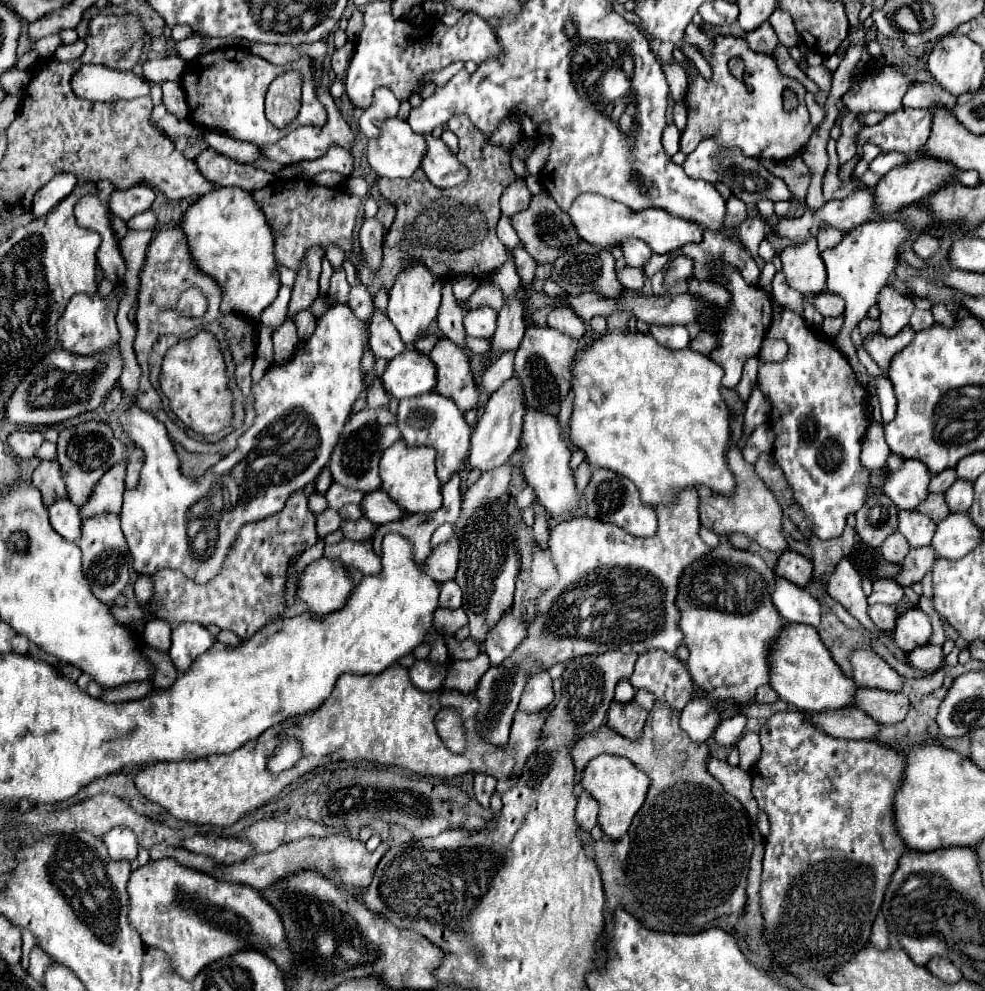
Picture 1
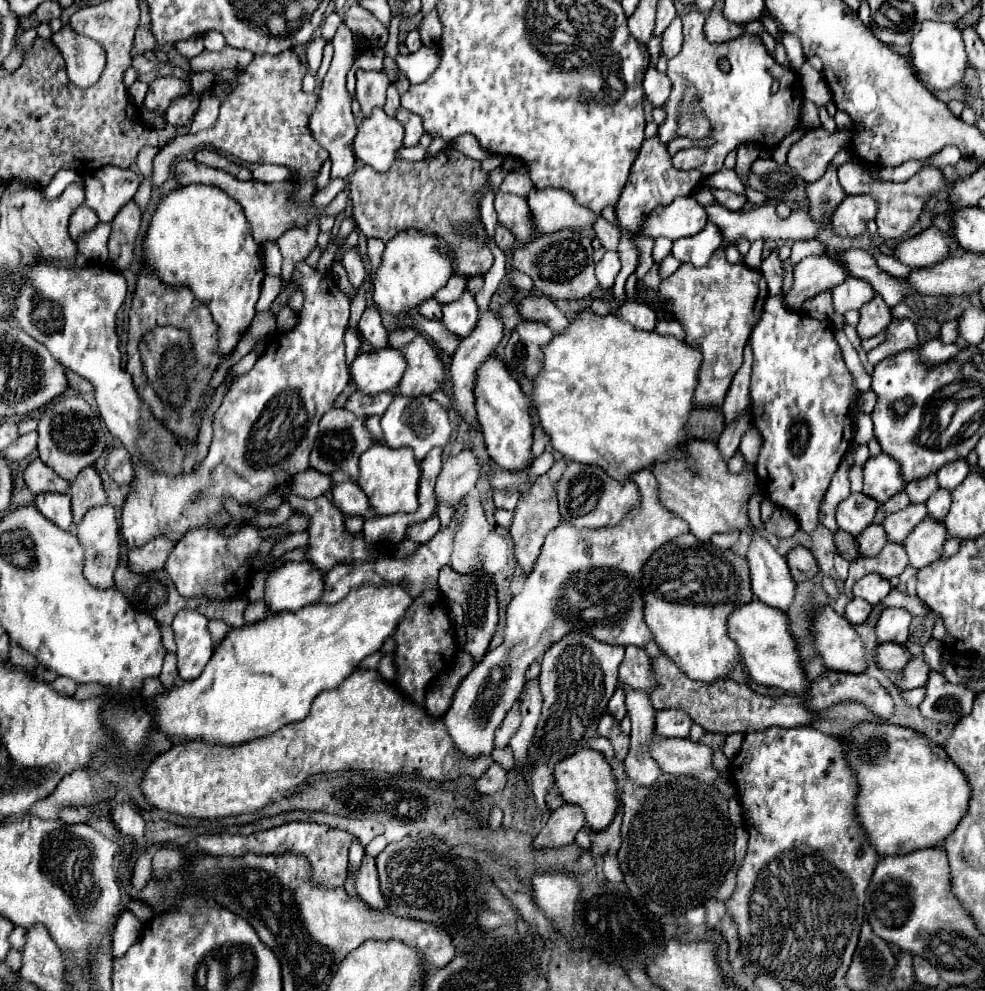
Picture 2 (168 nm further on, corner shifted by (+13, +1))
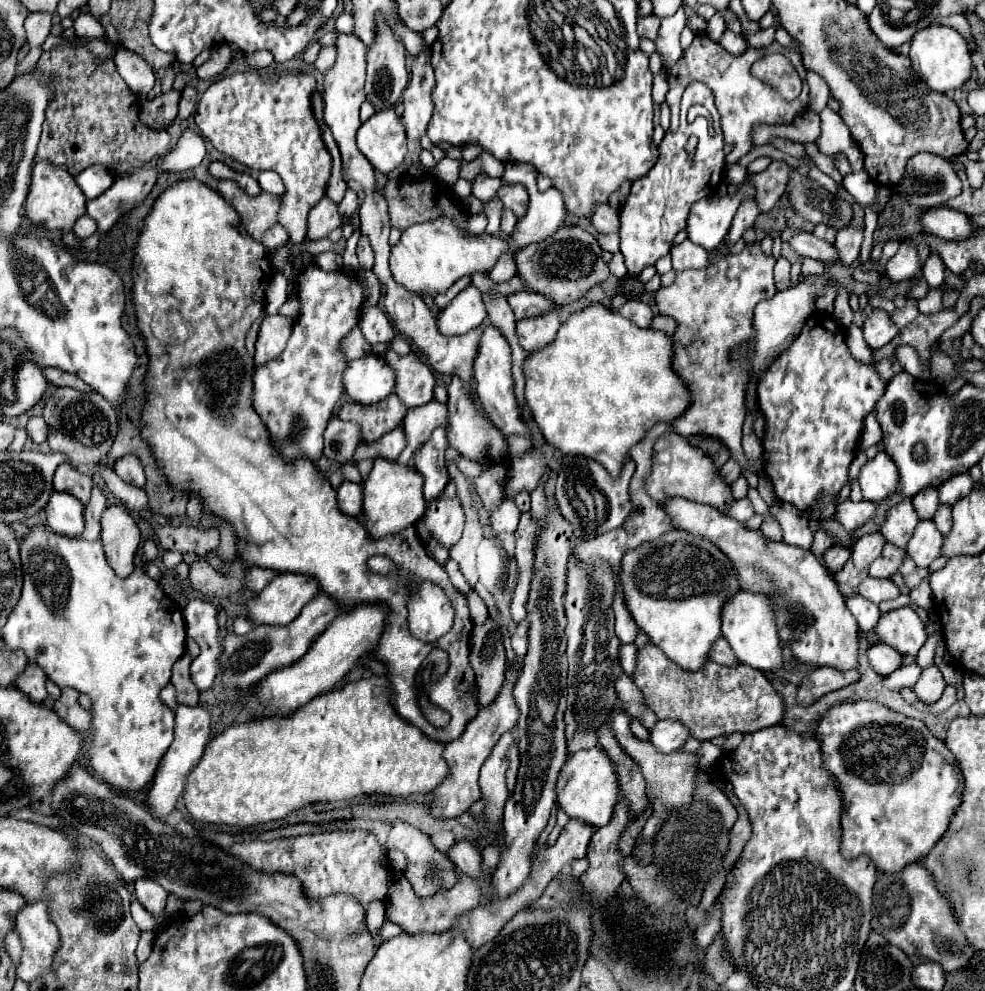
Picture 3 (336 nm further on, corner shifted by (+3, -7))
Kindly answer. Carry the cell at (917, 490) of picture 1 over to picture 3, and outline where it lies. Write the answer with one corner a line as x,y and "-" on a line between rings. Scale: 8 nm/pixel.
878,450
878,454
862,466
858,482
864,500
880,502
886,496
894,494
894,488
898,484
898,468
884,450

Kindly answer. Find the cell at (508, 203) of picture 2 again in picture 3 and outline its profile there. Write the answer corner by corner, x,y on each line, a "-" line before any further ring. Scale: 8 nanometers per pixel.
502,184
498,190
498,198
502,200
504,208
510,208
518,218
526,214
528,208
528,192
522,184

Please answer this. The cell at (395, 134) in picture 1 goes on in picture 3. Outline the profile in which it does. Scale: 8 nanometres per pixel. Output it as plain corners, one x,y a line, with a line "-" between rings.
392,108
376,112
358,130
358,148
380,172
402,164
406,154
406,130

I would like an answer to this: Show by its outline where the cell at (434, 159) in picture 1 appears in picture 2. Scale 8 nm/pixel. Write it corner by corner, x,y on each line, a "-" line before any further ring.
398,108
396,118
400,120
400,124
402,124
404,130
406,130
406,134
404,134
404,146
406,146
406,148
416,146
416,144
420,142
420,136
424,134
424,128
422,128
422,124
420,124
420,116
416,116
416,114
412,114
412,112
408,114
408,112
404,112
404,108

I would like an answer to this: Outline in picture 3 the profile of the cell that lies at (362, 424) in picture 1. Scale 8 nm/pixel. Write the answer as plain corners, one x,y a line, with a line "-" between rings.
332,416
324,432
324,456
346,464
352,460
352,454
358,444
360,444
360,428
354,422
344,422

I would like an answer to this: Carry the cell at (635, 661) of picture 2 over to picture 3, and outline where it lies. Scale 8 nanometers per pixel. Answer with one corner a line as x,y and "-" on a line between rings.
622,644
618,648
618,658
620,658
620,666
622,670
630,676
634,672
634,660
636,660
636,652
638,648
634,644

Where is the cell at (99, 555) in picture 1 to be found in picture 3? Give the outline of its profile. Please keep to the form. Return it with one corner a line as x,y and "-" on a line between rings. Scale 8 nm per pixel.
110,506
102,514
102,544
108,564
120,578
134,572
134,554
140,546
140,528
124,506

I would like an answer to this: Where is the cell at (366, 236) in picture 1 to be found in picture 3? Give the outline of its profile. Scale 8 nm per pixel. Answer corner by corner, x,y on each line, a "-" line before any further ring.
382,400
370,406
342,402
338,418
360,424
362,442
376,442
402,422
406,410
408,408
402,404
402,400

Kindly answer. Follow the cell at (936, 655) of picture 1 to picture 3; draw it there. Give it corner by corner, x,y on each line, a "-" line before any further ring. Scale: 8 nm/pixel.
874,644
868,650
868,662
874,668
874,672
888,676
900,666
902,656
898,652
894,652
894,648
890,648
888,644

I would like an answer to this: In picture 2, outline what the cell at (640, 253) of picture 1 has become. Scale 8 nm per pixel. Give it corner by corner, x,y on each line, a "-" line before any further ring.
600,216
600,220
594,224
594,230
596,230
596,236
606,250
614,250
614,252
618,250
618,244
620,244
620,228
618,226
606,222

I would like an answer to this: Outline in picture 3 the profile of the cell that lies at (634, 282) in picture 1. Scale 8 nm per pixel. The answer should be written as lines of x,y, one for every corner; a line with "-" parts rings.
622,252
612,254
612,260
608,262
608,268
610,268
610,274
614,274
616,278
624,278
626,276
626,266
624,266

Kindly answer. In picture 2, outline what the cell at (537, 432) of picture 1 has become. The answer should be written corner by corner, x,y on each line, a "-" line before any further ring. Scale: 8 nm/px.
492,356
492,360
486,360
484,368
478,370
476,376
476,414
482,428
482,436
488,448
490,458
510,472
524,472
532,466
532,404
522,392
520,384
512,378
508,368
504,368
504,362
498,356

